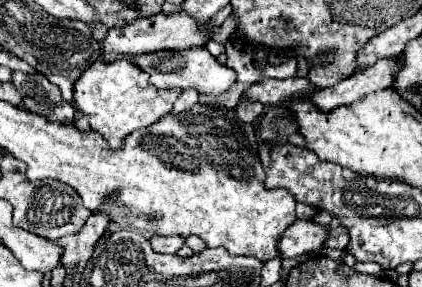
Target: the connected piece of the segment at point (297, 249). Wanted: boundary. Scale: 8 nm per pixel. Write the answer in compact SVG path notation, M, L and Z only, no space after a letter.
M295 220L295 224L291 224L279 238L279 244L277 244L279 254L283 258L297 258L311 250L319 250L327 234L329 230L315 222Z

